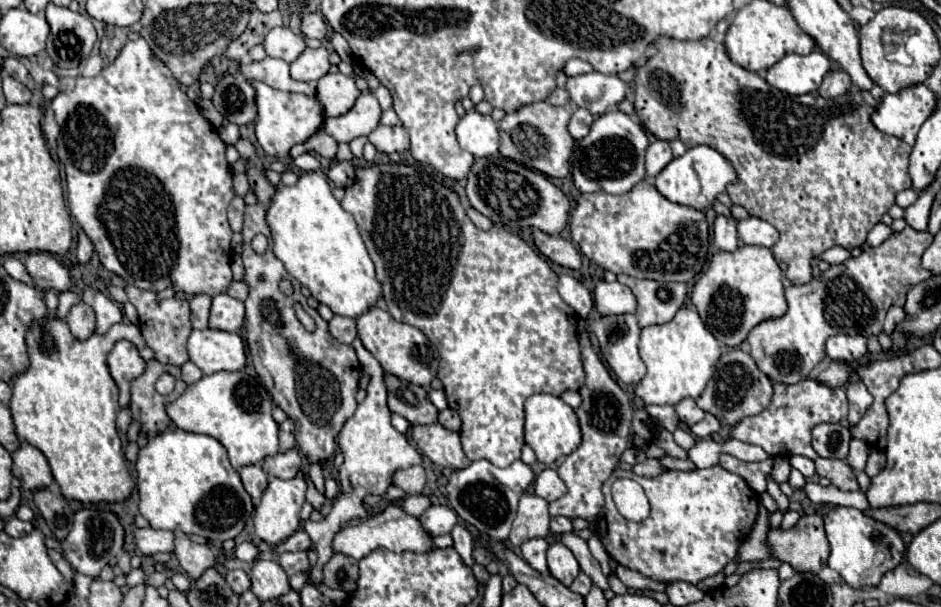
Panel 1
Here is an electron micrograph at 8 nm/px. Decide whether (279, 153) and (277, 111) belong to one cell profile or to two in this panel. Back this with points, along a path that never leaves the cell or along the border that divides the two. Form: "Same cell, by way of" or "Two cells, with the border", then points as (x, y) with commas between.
Same cell, by way of (280, 152)

